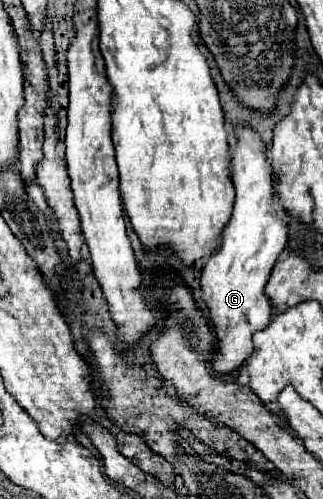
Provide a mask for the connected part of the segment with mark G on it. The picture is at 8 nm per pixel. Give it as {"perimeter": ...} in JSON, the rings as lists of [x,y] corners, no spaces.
{"perimeter":[[[237,125],[235,137],[237,145],[231,155],[231,177],[237,191],[235,209],[223,229],[219,251],[209,257],[201,275],[203,301],[207,303],[219,341],[219,353],[215,353],[211,367],[219,375],[231,375],[251,357],[253,333],[265,329],[267,321],[271,321],[271,303],[263,289],[279,253],[287,247],[287,225],[273,209],[273,173],[267,165],[261,139],[245,125]]]}

